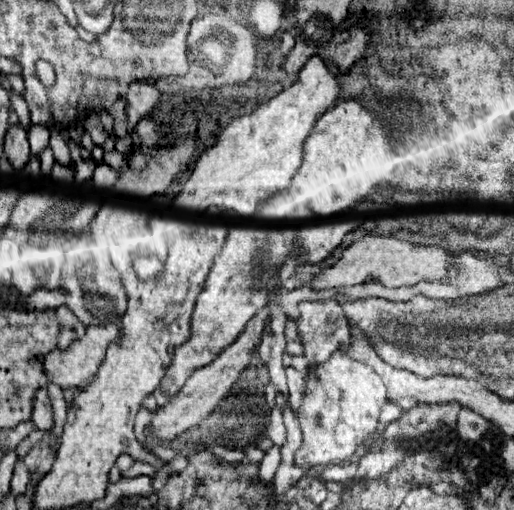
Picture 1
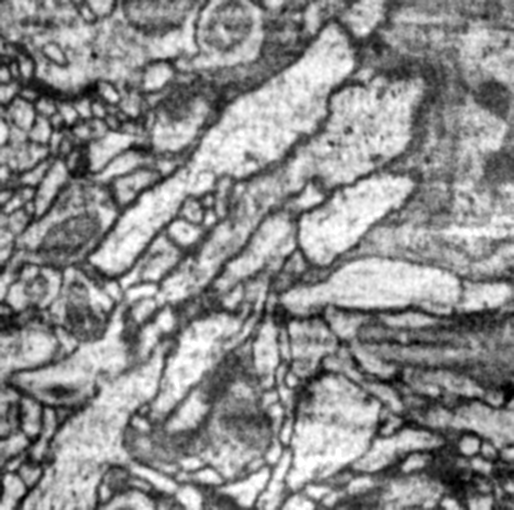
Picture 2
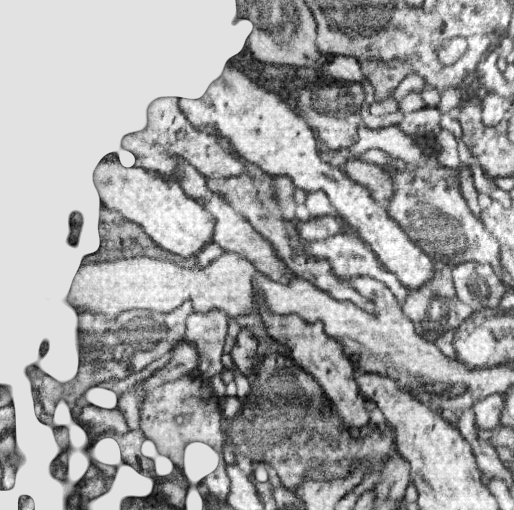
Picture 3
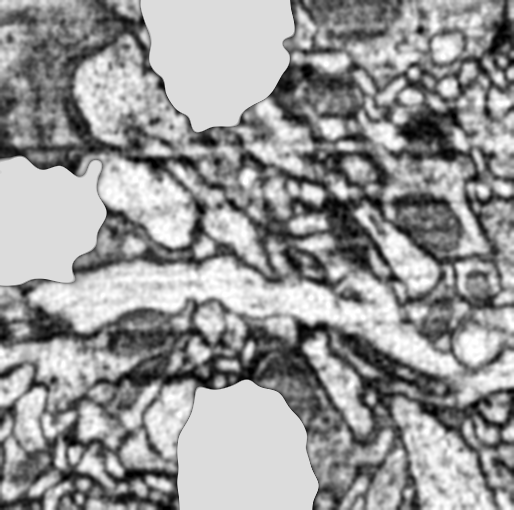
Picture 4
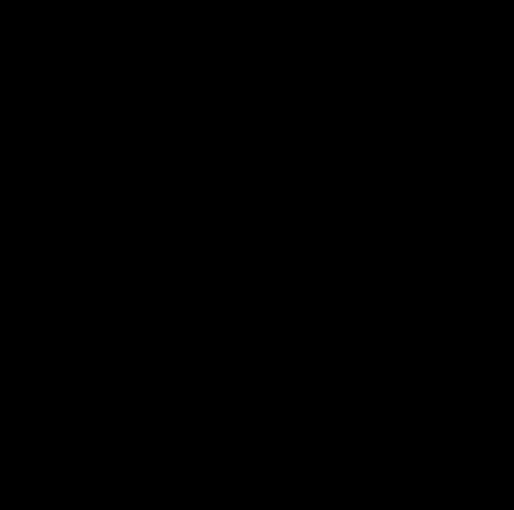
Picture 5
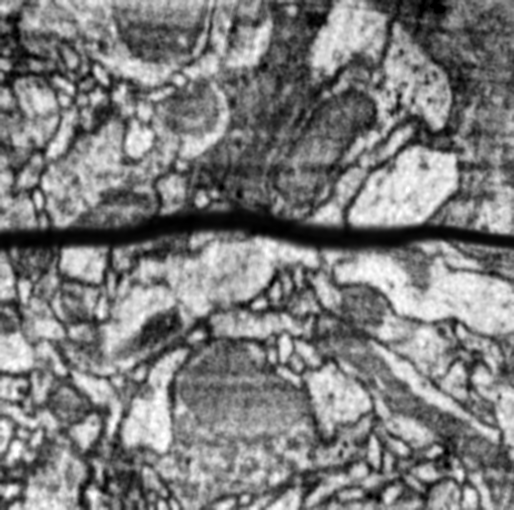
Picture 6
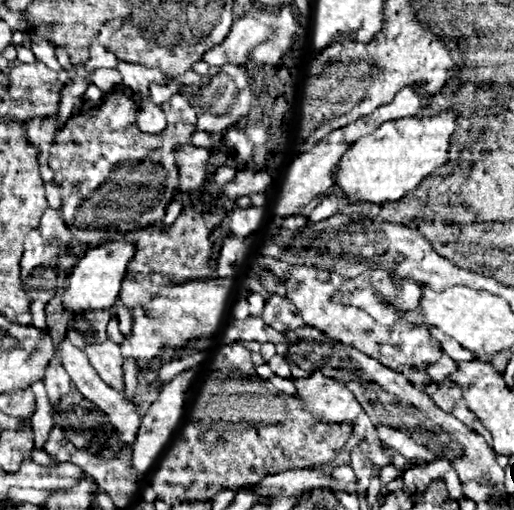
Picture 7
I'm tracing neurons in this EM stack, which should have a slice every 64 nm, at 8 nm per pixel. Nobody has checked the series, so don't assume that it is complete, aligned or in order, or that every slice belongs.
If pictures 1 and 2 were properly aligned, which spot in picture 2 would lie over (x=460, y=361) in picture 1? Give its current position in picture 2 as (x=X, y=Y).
(x=453, y=376)

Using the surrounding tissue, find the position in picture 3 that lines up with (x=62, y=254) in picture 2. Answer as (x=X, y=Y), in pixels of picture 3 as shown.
(x=451, y=254)

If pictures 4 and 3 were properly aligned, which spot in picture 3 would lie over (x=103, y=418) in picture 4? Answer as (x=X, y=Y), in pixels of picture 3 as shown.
(x=103, y=418)

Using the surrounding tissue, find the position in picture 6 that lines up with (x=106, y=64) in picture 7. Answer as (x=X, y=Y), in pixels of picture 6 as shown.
(x=97, y=73)

